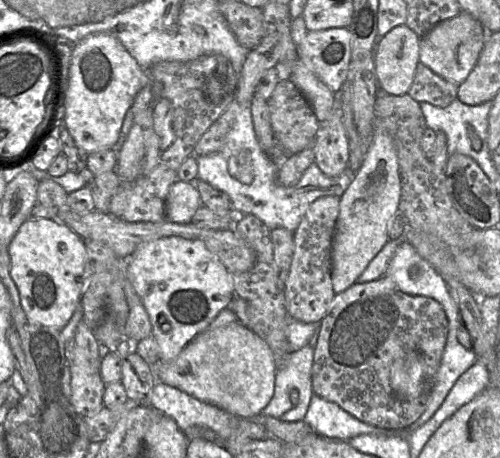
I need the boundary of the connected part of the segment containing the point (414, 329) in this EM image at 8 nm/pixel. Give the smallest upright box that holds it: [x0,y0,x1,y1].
[311,274,448,431]

